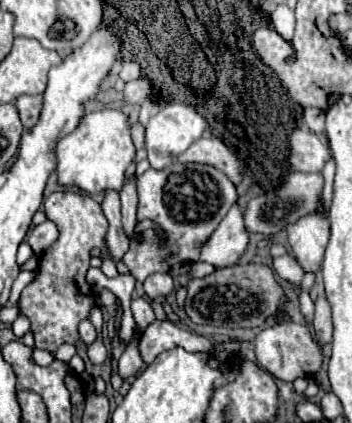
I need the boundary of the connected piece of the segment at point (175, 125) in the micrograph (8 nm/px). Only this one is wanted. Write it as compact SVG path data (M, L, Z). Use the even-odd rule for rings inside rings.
M171 102L163 106L159 114L155 114L145 126L145 146L147 146L147 154L149 154L147 158L151 162L151 168L163 170L165 166L173 164L179 158L179 154L183 154L197 138L201 138L205 128L207 128L207 122L195 110L195 106L189 106L183 102Z

